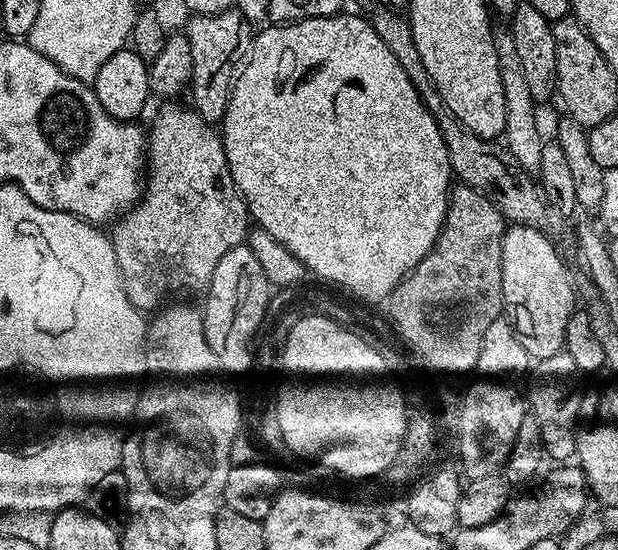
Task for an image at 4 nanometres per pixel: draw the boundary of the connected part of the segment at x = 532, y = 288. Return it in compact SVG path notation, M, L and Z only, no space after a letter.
M512 224L505 229L502 240L503 313L518 332L522 348L526 348L528 357L532 360L549 358L563 351L566 324L570 324L570 316L578 306L573 275L568 275L567 264L560 259L555 244L543 234L544 232L539 226Z

